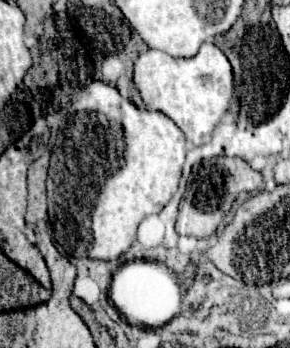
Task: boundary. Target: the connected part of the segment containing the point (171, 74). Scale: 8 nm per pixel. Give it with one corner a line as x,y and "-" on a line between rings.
202,44
194,58
172,58
160,50
146,50
134,62
134,84
148,110
158,110
172,118
194,146
208,144
214,126
228,110
234,96
232,66
224,52
212,44

